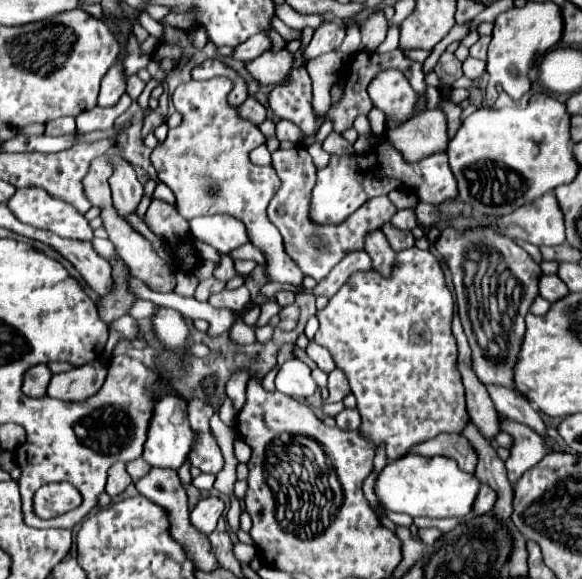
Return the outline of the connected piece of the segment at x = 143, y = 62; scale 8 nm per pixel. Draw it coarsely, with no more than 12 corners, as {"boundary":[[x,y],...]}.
{"boundary":[[128,24],[128,56],[124,58],[126,80],[146,70],[152,54],[142,54],[140,44]]}

